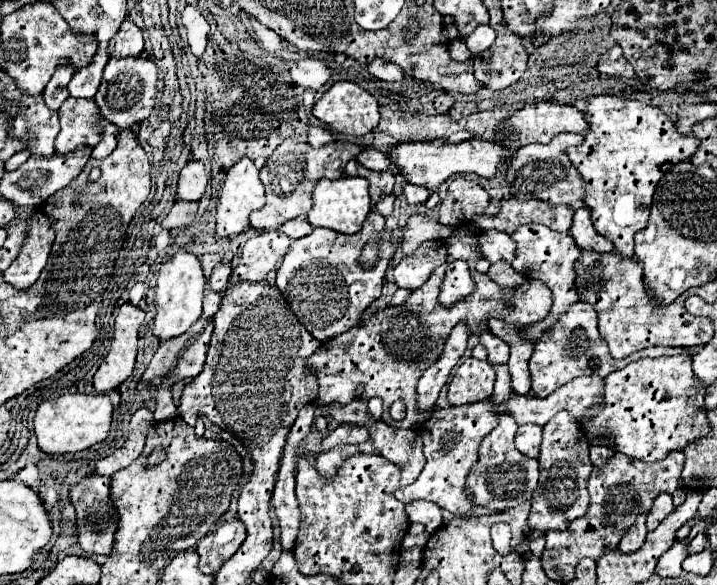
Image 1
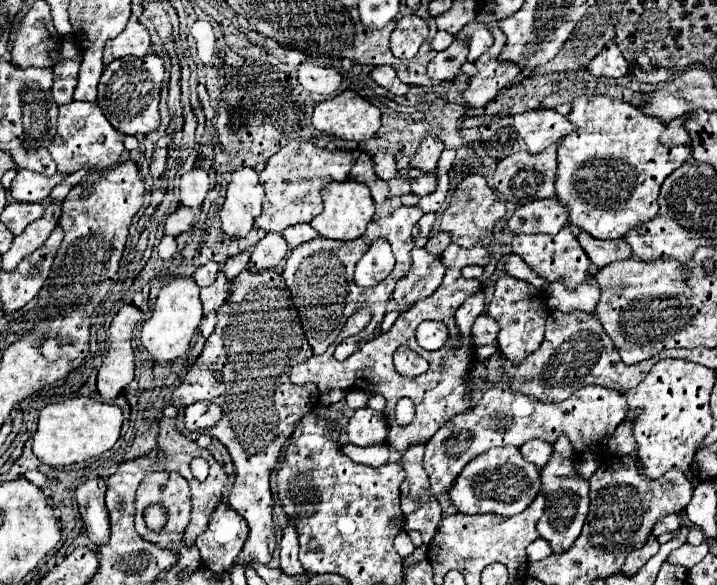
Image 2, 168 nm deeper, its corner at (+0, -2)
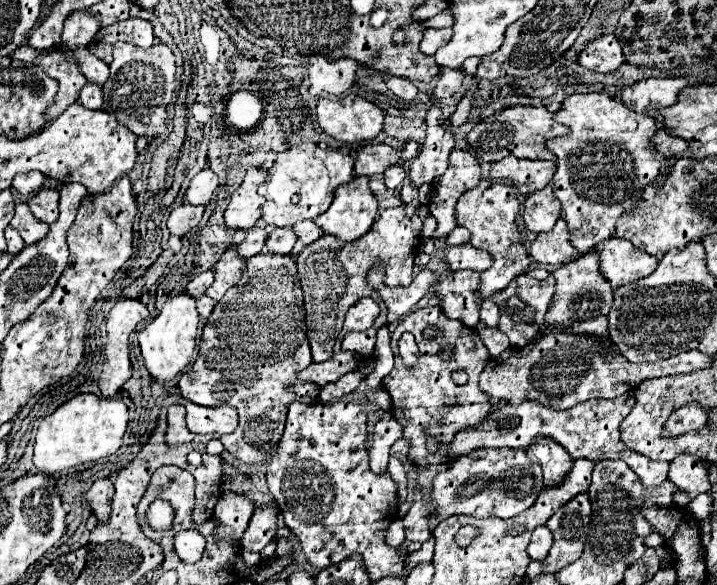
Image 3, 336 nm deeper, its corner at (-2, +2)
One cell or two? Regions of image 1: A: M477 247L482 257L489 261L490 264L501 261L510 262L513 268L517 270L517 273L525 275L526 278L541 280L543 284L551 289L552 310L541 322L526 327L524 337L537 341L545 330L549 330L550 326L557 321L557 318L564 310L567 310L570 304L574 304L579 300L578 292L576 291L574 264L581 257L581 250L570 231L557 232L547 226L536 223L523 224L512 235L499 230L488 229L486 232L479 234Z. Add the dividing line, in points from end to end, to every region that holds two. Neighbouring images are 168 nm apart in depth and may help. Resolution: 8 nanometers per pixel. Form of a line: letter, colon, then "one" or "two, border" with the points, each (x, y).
A: two, border (512, 235), (511, 237), (515, 243), (515, 255), (512, 263)

